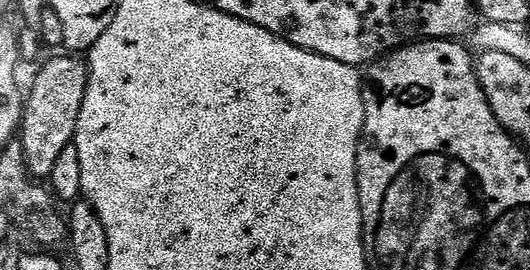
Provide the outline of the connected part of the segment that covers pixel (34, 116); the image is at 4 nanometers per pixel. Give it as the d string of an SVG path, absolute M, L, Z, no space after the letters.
M63 55L42 65L40 73L32 80L32 89L29 92L27 89L26 92L18 138L26 154L28 174L33 178L51 177L54 166L58 163L58 157L62 155L62 150L66 150L66 146L75 141L78 114L86 98L87 63L77 57Z

